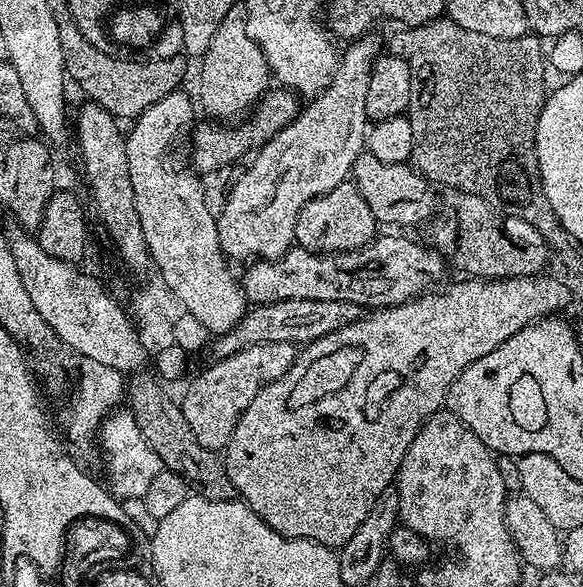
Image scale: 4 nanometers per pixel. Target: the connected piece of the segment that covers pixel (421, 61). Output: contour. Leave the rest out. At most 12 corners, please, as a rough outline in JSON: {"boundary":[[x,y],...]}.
{"boundary":[[448,16],[399,31],[414,169],[551,240],[548,60]]}

